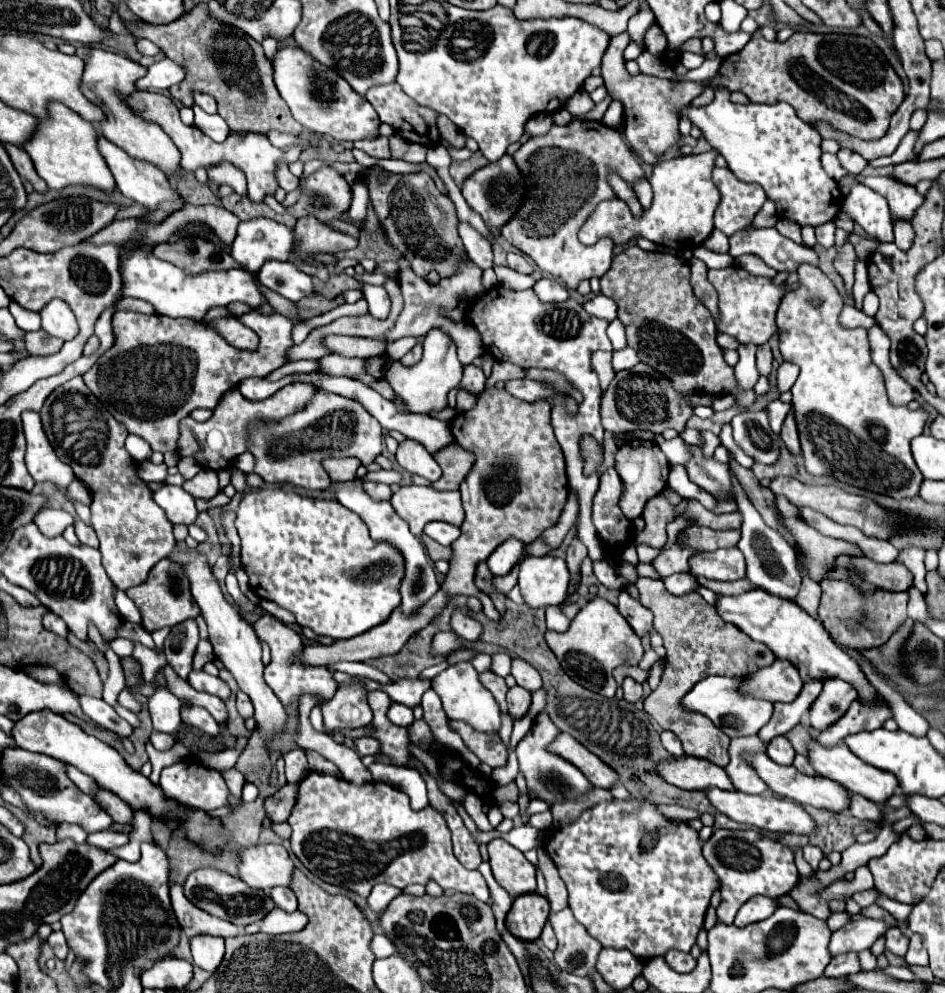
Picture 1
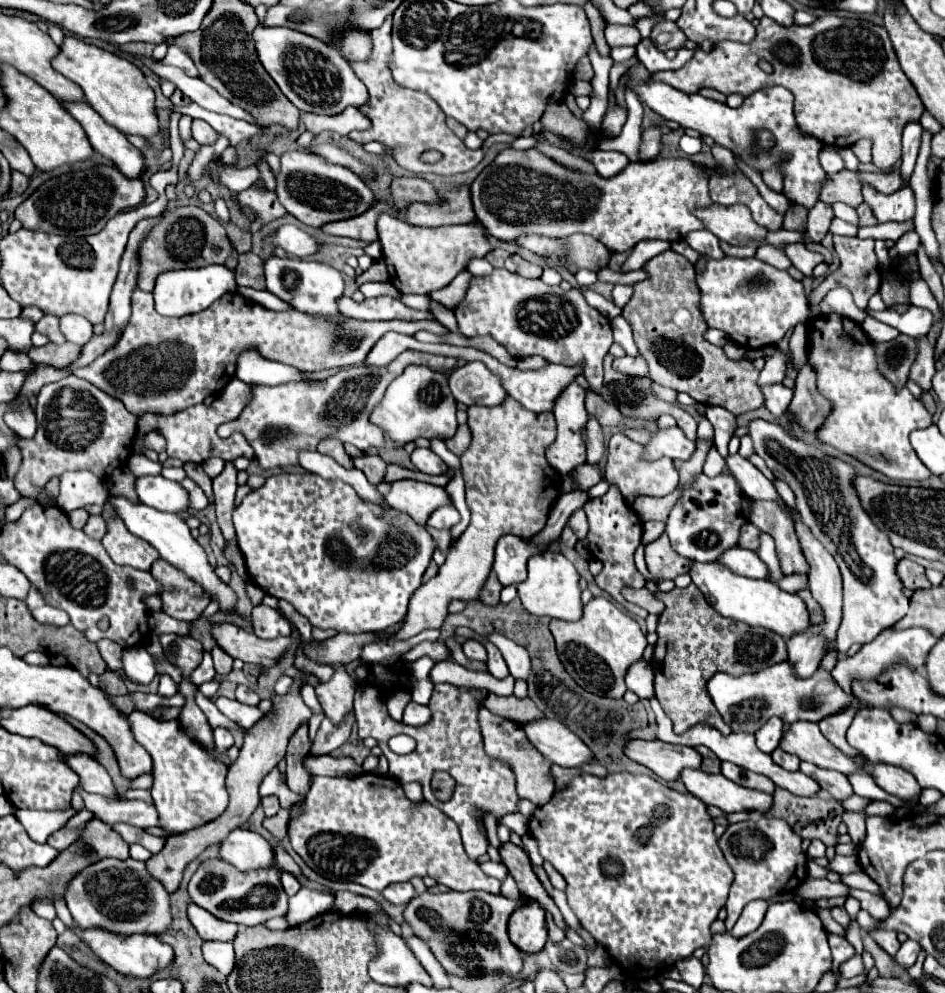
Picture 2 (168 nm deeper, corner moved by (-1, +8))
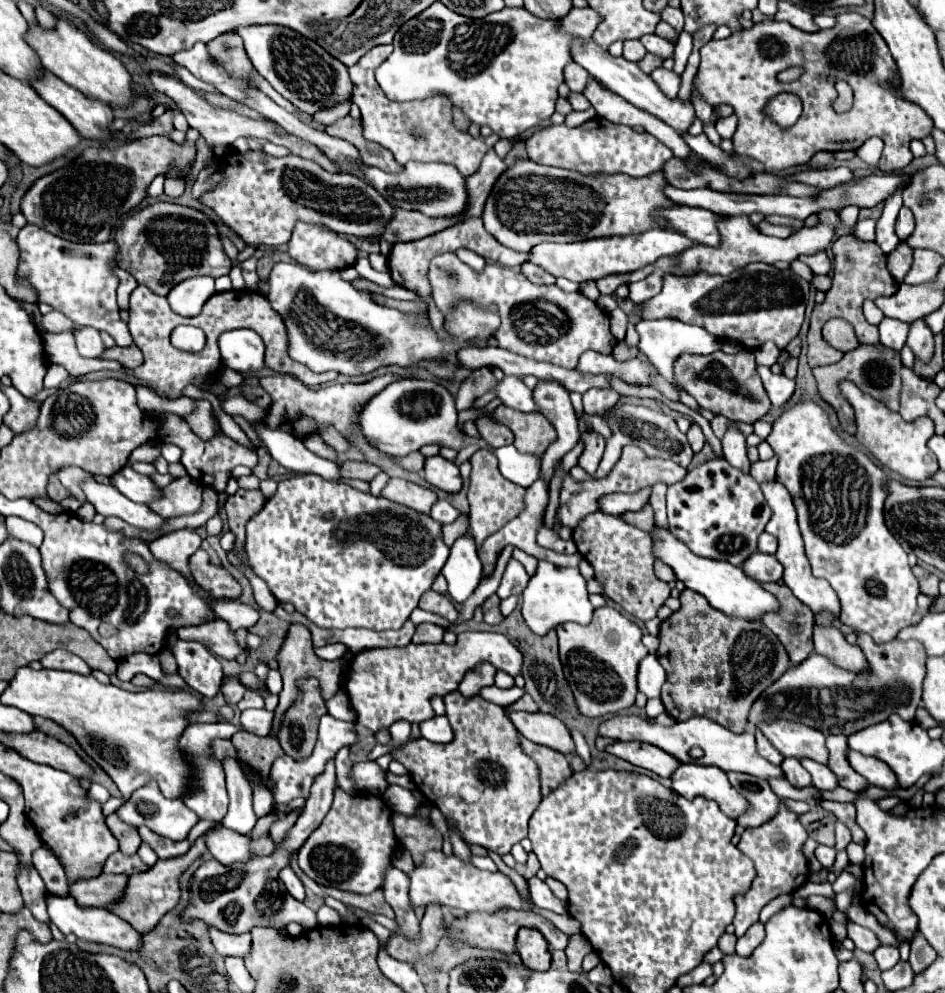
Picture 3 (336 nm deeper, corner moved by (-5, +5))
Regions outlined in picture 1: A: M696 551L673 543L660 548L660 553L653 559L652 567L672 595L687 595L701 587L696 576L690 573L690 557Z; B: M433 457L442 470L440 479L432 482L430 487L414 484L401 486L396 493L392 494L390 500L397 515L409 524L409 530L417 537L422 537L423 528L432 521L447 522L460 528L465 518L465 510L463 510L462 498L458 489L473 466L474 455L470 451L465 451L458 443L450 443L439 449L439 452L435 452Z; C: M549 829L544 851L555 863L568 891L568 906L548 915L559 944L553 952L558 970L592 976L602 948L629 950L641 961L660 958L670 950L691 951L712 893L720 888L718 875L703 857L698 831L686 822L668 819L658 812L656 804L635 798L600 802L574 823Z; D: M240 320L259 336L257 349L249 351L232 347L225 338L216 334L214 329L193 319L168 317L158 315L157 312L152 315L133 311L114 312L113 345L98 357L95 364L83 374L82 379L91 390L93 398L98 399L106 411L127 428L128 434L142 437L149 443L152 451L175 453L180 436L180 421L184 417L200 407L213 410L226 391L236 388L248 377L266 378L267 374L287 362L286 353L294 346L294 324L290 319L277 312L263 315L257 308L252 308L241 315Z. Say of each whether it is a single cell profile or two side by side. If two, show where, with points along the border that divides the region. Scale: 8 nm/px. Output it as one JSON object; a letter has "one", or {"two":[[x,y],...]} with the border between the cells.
{"A":{"two":[[689,572],[675,572],[662,578]]},"B":{"two":[[430,487],[444,489],[457,490]]},"C":{"two":[[568,906],[574,917],[602,947]]},"D":"one"}

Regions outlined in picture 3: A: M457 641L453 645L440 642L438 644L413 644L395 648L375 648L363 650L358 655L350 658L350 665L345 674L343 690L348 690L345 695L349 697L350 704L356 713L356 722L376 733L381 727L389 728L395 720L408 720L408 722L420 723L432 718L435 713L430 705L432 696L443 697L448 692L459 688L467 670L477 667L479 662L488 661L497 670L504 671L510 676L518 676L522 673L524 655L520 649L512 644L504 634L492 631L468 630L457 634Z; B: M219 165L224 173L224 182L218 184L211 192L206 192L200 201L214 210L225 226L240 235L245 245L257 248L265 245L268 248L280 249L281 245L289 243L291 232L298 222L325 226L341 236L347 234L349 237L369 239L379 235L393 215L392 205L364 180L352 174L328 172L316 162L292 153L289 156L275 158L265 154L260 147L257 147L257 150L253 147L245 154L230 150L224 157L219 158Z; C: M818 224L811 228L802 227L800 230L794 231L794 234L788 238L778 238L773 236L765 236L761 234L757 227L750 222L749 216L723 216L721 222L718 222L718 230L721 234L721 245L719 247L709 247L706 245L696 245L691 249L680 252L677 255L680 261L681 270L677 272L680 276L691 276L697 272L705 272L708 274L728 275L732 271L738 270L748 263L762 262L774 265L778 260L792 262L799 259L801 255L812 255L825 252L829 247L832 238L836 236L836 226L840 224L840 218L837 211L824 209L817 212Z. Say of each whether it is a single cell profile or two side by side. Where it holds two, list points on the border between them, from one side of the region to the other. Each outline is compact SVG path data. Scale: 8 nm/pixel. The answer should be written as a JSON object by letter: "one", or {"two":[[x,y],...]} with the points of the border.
{"A":"one","B":"one","C":"one"}

